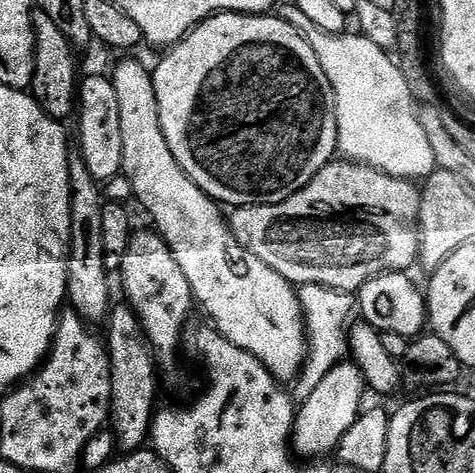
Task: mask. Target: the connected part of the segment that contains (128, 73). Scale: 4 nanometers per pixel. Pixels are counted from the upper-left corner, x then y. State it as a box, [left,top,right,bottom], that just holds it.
[112,59,307,383]

